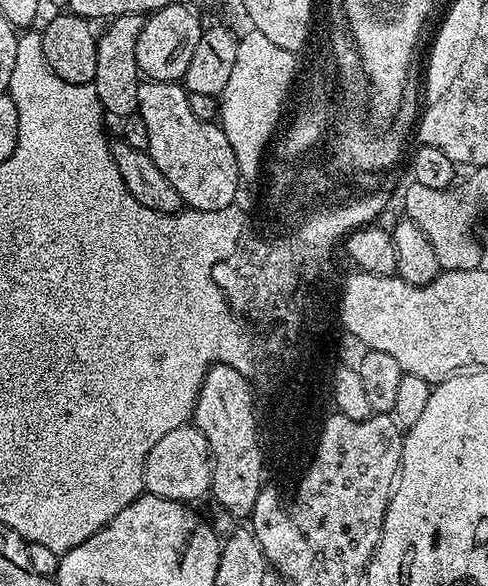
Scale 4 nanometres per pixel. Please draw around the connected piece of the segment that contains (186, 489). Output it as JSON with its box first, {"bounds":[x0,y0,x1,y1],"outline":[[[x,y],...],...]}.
{"bounds":[143,424,211,502],"outline":[[[192,424],[175,427],[150,448],[143,463],[144,489],[152,496],[194,502],[192,500],[206,496],[211,489],[211,469],[205,436]]]}

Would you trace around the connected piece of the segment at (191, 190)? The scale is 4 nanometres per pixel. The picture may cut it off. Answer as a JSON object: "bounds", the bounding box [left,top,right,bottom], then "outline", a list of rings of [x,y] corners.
{"bounds":[138,82,238,210],"outline":[[[148,82],[138,92],[138,114],[146,122],[147,152],[154,158],[154,166],[166,174],[170,186],[178,190],[181,201],[198,210],[222,210],[235,202],[238,190],[238,162],[219,123],[198,118],[190,111],[188,92],[180,82]]]}

